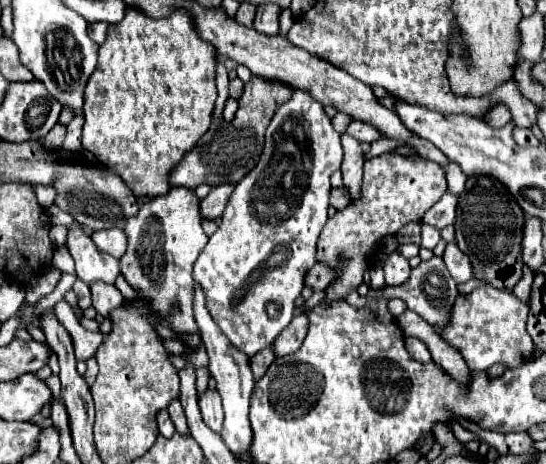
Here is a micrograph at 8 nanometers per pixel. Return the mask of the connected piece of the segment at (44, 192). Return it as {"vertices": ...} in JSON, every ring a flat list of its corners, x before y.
{"vertices":[[35,186,35,194,37,194,37,200,43,208,49,208,55,204,55,198,57,198,57,192,53,186]]}

